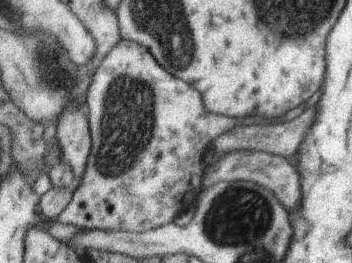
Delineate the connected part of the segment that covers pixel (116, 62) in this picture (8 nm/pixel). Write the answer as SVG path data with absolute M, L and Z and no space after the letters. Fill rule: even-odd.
M122 40L116 47L113 47L109 54L102 60L99 68L93 75L93 82L87 93L87 109L89 112L89 122L93 146L91 149L91 157L87 161L87 169L83 173L83 178L76 186L73 192L73 200L68 205L67 209L59 215L58 219L62 223L68 225L79 226L82 229L96 229L104 231L121 231L121 232L146 232L162 226L166 226L178 214L194 207L194 203L198 199L199 193L203 190L203 175L206 173L208 162L205 159L206 151L208 151L220 137L224 131L232 129L236 125L236 119L231 119L231 116L223 116L208 111L205 106L200 91L196 91L194 87L190 87L186 81L170 75L170 72L152 55L152 52L138 42L132 40ZM124 193L124 197L128 199L118 199L118 195Z

